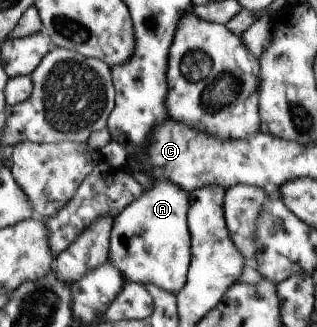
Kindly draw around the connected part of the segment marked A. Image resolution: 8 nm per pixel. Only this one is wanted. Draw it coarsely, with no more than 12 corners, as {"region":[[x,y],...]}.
{"region":[[155,178],[114,215],[107,261],[176,295],[189,195]]}

